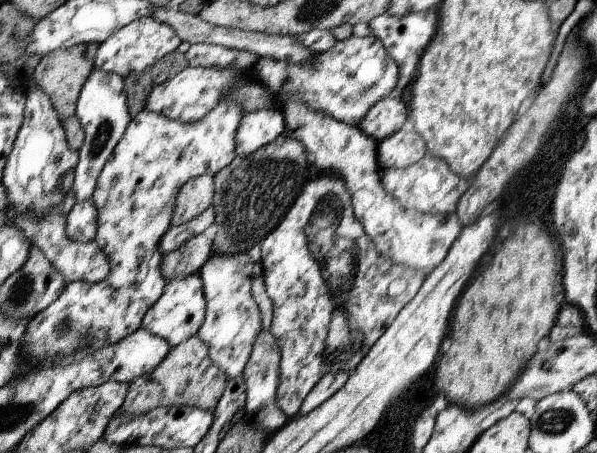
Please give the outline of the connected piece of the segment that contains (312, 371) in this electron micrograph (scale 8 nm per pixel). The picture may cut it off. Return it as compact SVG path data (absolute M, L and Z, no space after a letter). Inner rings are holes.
M320 172L314 179L309 179L305 184L303 191L298 195L298 198L293 202L288 212L283 216L283 219L278 223L278 226L261 242L261 260L263 266L263 279L266 285L266 294L270 297L273 304L273 317L269 331L277 339L279 346L279 383L276 391L276 402L280 410L291 419L299 414L303 400L308 396L308 393L316 386L318 380L326 376L328 373L335 373L340 370L346 375L350 374L360 361L367 355L367 352L376 344L376 341L384 334L398 313L408 304L427 276L426 271L419 271L414 267L407 267L400 263L395 263L391 258L379 254L379 250L375 247L374 241L371 241L359 222L356 220L353 209L351 208L351 196L346 188L345 182L338 176L330 173ZM402 277L402 293L388 294L388 286L392 284L392 280Z

